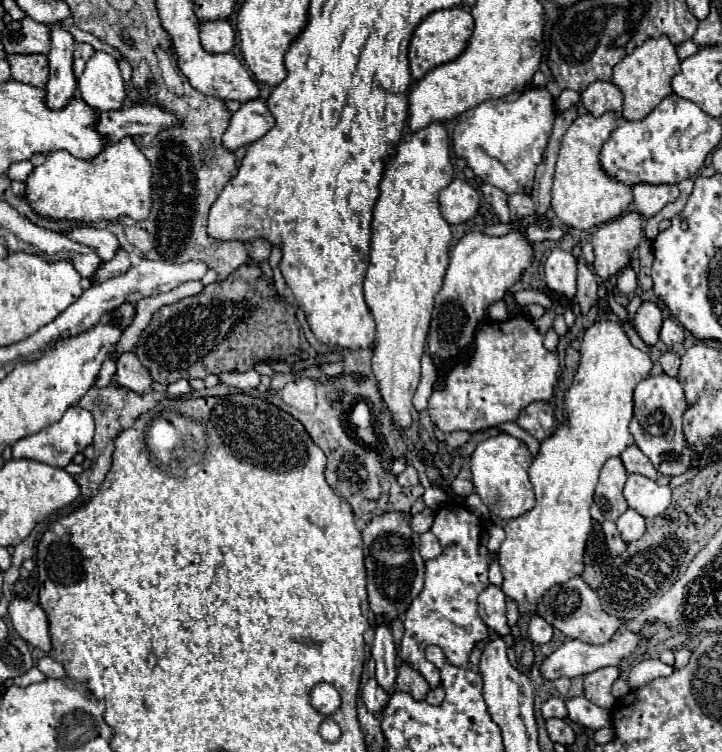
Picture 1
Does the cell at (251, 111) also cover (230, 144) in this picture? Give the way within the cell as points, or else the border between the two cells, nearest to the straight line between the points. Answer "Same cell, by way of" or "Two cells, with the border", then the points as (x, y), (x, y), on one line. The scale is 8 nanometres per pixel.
Same cell, by way of (247, 109)

